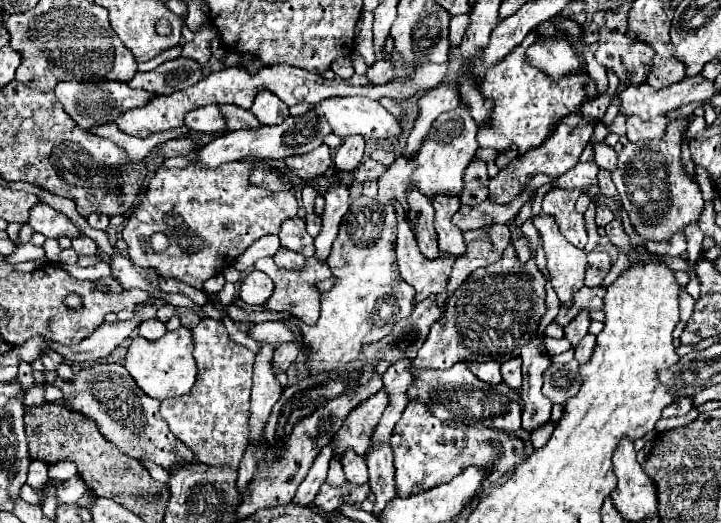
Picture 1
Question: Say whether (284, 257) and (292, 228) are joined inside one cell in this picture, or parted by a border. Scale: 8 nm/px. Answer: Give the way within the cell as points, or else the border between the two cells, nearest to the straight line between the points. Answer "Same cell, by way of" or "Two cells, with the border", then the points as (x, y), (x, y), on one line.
Two cells, with the border (282, 246), (286, 247), (287, 249), (290, 249), (291, 251), (299, 252), (301, 255), (305, 256), (306, 260)

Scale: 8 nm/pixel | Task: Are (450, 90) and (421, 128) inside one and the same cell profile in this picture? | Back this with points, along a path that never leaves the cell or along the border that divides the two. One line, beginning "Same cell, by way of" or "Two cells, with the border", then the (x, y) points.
Same cell, by way of (430, 107)

